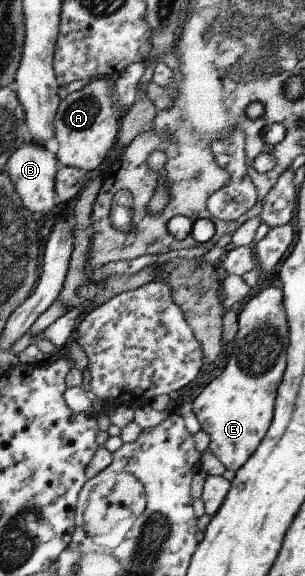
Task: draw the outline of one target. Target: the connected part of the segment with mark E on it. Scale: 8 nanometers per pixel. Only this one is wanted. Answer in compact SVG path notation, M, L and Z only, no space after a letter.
M272 285L258 292L244 309L238 313L238 332L234 338L234 348L224 372L212 380L193 402L194 414L203 432L209 435L210 452L226 467L235 473L251 458L262 443L273 420L275 399L286 369L288 349L288 326L283 306L283 293L280 287Z

